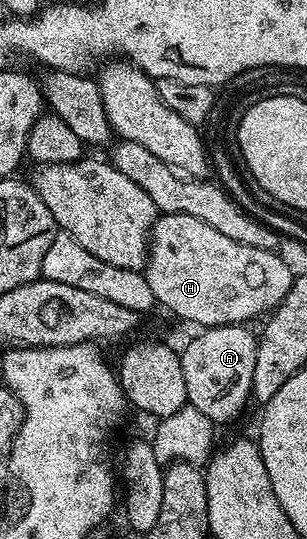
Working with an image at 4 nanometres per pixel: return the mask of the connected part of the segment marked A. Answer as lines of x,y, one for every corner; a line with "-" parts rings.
245,325
204,328
185,348
180,348
183,365
183,385
187,385
188,406
199,409
215,425
229,423
248,403
253,394
253,378
255,377
255,353
257,352
257,335
249,332

